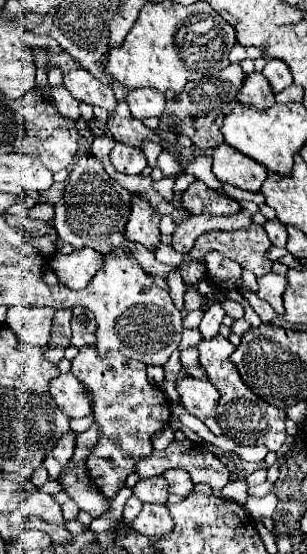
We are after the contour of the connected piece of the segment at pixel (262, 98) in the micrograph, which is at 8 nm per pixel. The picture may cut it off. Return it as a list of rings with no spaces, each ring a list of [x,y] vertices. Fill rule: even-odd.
[[[251,73],[251,75],[247,75],[245,85],[243,85],[241,93],[237,95],[235,103],[231,103],[231,107],[251,105],[253,109],[263,111],[263,109],[271,107],[273,103],[275,103],[275,99],[273,99],[273,91],[271,91],[267,79],[261,73]]]

